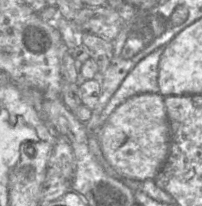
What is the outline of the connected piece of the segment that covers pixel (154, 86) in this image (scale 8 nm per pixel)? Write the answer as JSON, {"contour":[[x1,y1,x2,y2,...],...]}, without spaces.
{"contour":[[161,47,148,54,128,73,103,110,102,125,128,98,143,93,159,93,158,65,163,49]]}

